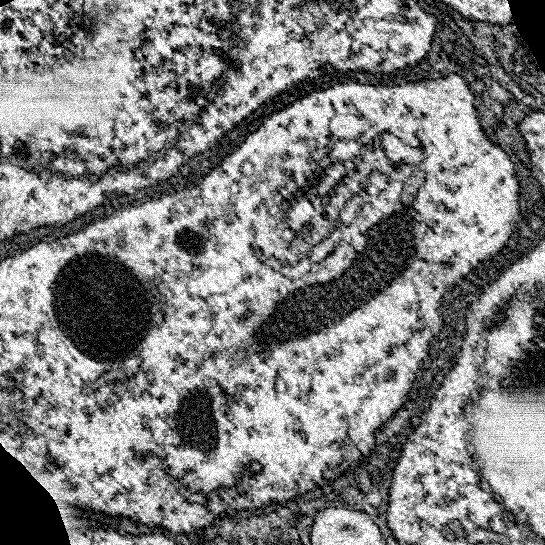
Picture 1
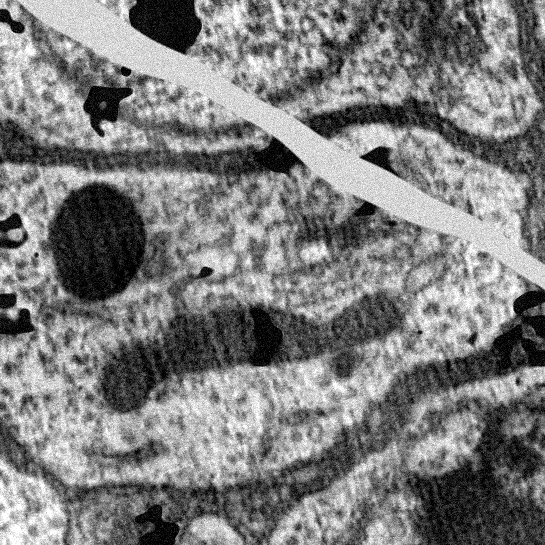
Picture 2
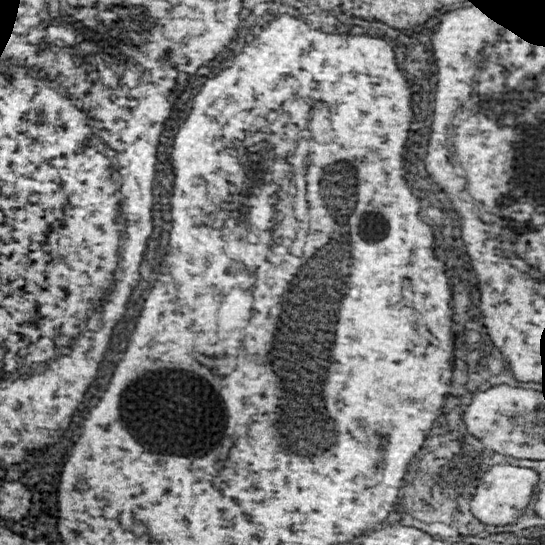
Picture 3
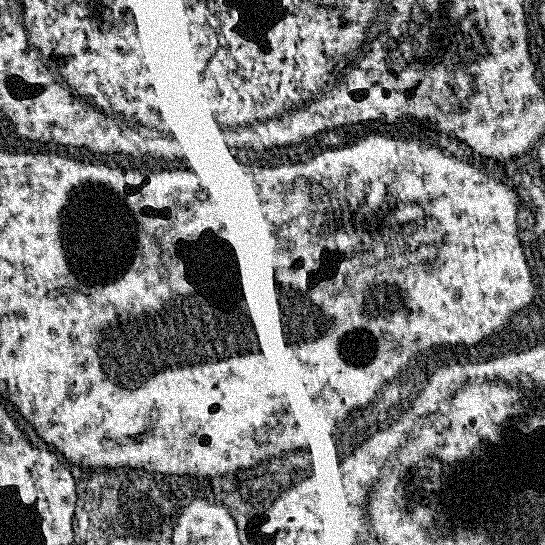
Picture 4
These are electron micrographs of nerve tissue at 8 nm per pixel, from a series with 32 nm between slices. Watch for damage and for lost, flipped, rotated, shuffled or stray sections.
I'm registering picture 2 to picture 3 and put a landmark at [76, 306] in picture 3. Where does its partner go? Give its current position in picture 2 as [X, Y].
[165, 111]

